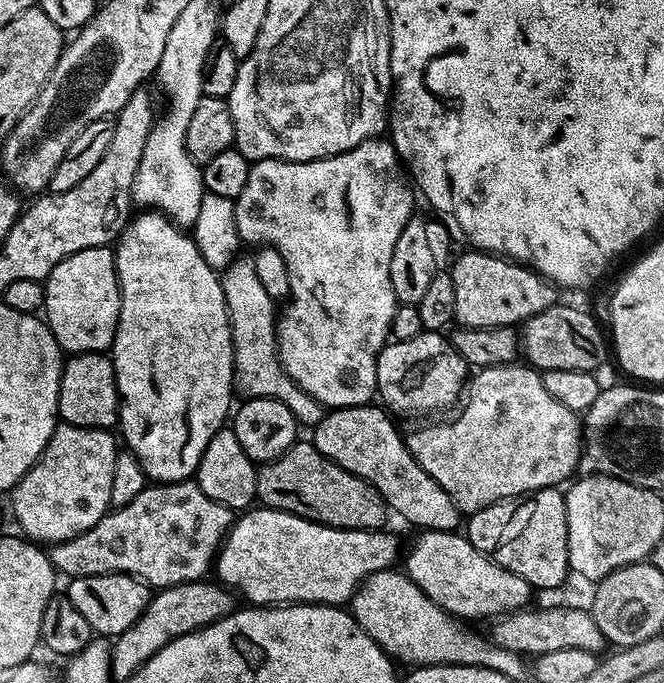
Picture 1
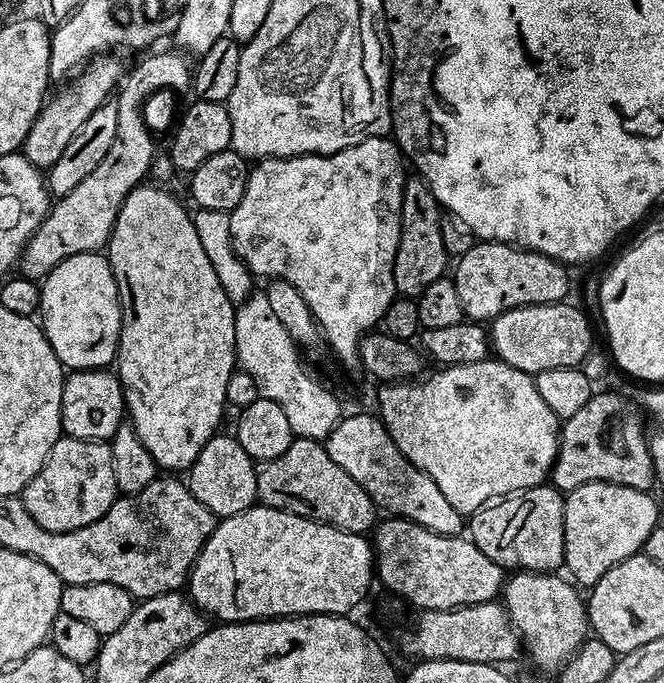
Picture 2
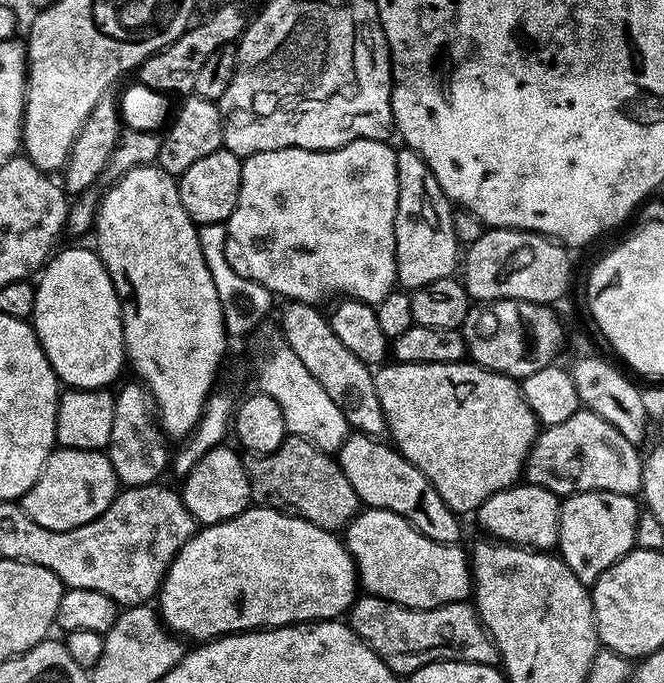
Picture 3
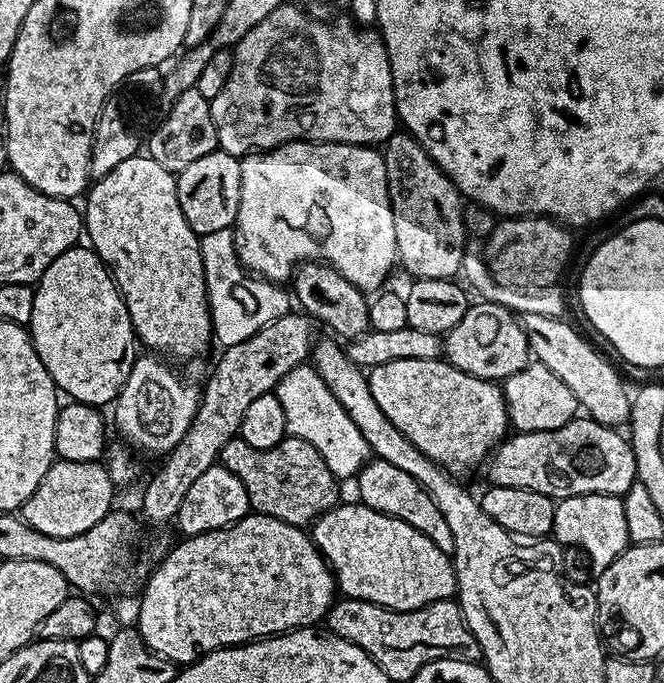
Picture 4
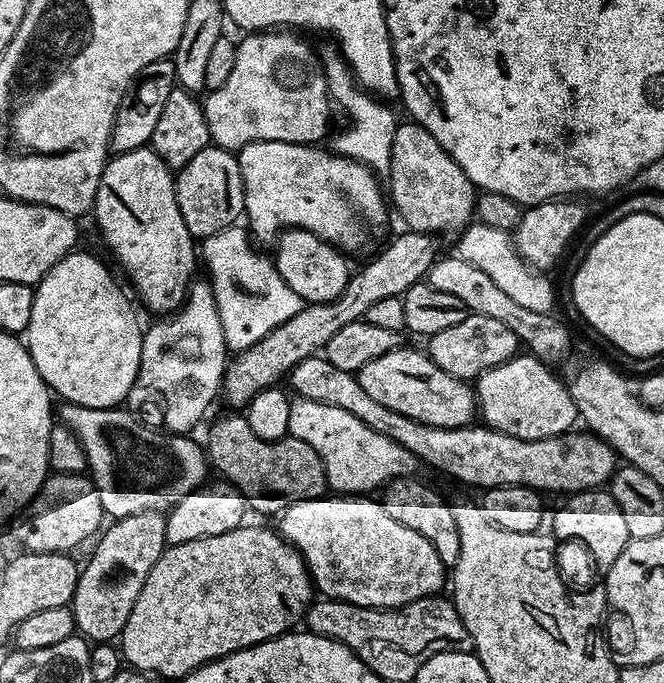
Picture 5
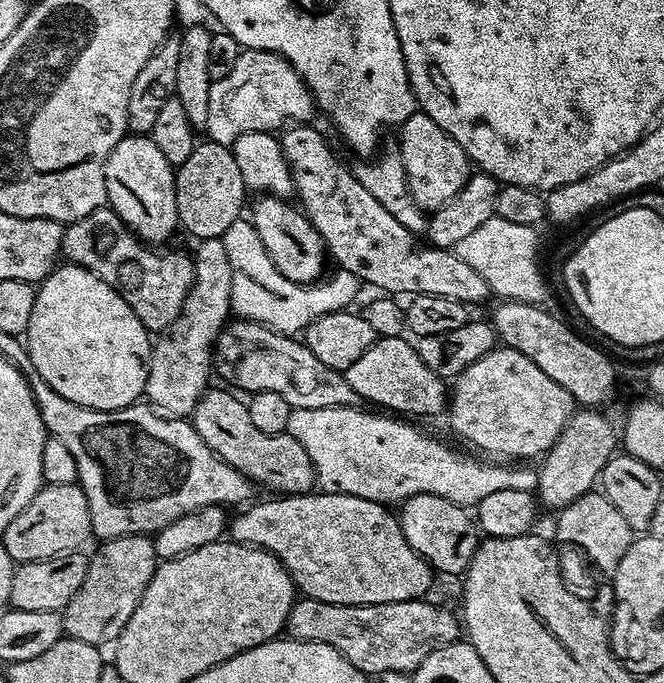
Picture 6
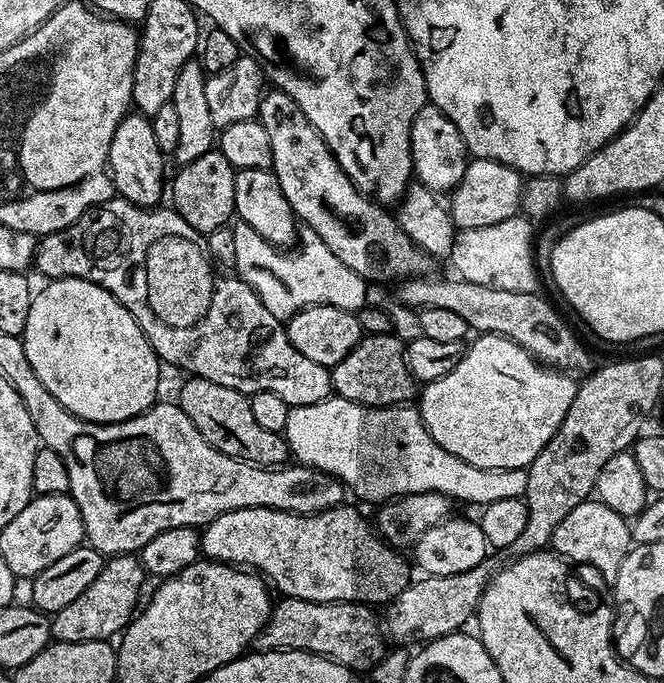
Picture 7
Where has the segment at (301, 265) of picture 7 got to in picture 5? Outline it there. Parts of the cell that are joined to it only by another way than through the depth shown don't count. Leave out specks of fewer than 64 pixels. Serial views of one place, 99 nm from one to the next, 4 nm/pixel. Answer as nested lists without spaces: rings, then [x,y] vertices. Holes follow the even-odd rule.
[[[240,226],[227,228],[202,240],[202,264],[212,275],[210,283],[216,294],[218,318],[222,318],[226,346],[233,353],[254,346],[254,342],[266,338],[270,330],[294,318],[302,307],[300,296],[282,282],[282,274],[278,274],[275,263],[269,257],[267,260],[259,256],[255,250],[249,233]]]

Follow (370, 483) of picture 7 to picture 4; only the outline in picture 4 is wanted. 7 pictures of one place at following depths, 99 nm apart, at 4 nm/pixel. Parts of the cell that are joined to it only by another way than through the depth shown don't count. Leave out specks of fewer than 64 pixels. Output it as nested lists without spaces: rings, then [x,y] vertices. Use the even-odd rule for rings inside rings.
[[[305,362],[290,370],[290,374],[279,380],[274,391],[286,413],[288,435],[302,438],[302,442],[310,442],[310,446],[314,446],[314,450],[322,454],[322,462],[330,466],[330,474],[334,474],[337,481],[351,481],[370,459],[368,443],[362,430],[354,426],[350,414],[342,410],[342,402],[338,402],[338,398],[330,394],[326,382],[318,378],[311,363]]]

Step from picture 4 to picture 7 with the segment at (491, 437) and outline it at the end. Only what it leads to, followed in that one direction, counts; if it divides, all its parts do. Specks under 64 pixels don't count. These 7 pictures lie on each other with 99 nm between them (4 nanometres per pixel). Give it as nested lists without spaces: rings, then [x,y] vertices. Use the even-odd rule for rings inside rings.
[[[395,334],[387,336],[365,335],[335,364],[332,373],[332,391],[342,400],[355,404],[364,404],[368,408],[391,408],[403,405],[417,395],[418,384],[412,379],[412,371],[408,369],[408,361],[404,358],[405,341]]]

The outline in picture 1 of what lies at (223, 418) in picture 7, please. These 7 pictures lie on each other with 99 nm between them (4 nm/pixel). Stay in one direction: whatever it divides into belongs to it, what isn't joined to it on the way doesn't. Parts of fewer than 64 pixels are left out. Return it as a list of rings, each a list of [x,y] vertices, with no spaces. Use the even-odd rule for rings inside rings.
[[[312,442],[292,444],[276,460],[259,465],[256,500],[265,508],[278,508],[281,512],[337,528],[371,525],[378,505],[378,496],[371,484],[323,456]]]

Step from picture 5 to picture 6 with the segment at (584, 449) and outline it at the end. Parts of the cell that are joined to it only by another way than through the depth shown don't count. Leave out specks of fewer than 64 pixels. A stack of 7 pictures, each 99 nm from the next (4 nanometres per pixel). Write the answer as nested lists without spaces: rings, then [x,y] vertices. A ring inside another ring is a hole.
[[[233,319],[221,332],[214,349],[214,372],[225,380],[221,380],[225,385],[244,394],[282,394],[292,409],[351,408],[361,403],[360,396],[354,394],[350,382],[346,382],[344,373],[330,370],[330,366],[318,362],[299,339],[275,332],[265,324],[255,324],[253,320]]]

